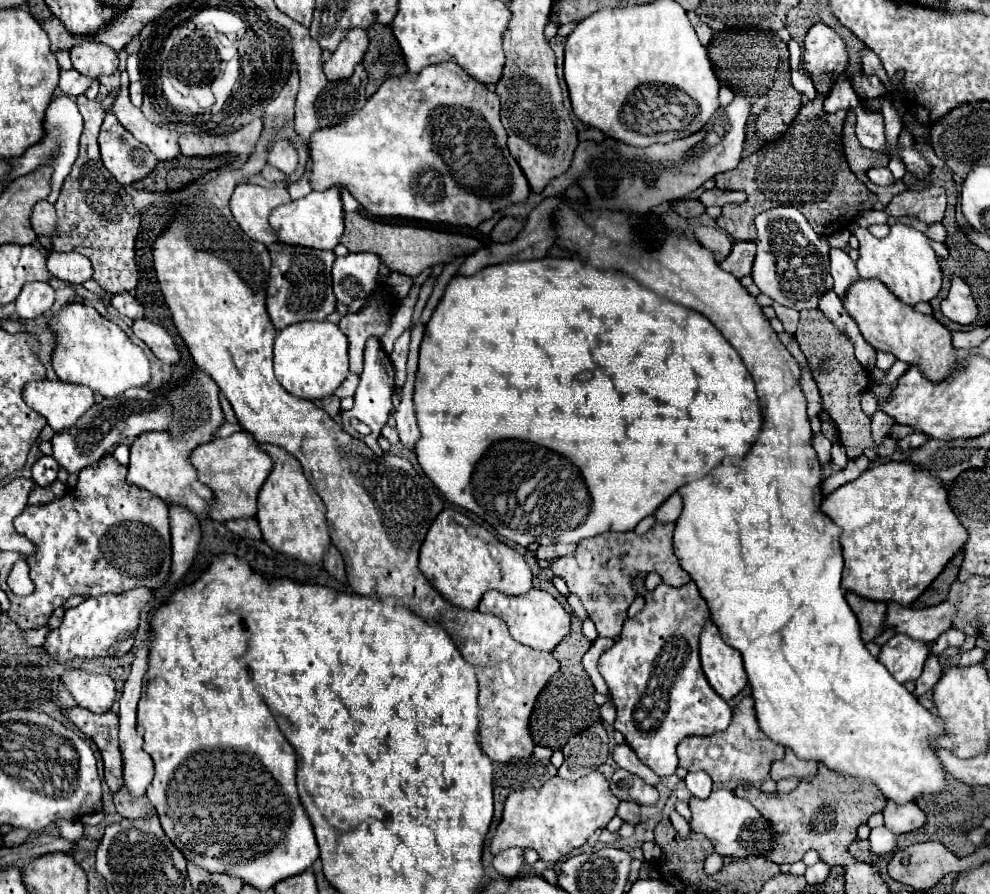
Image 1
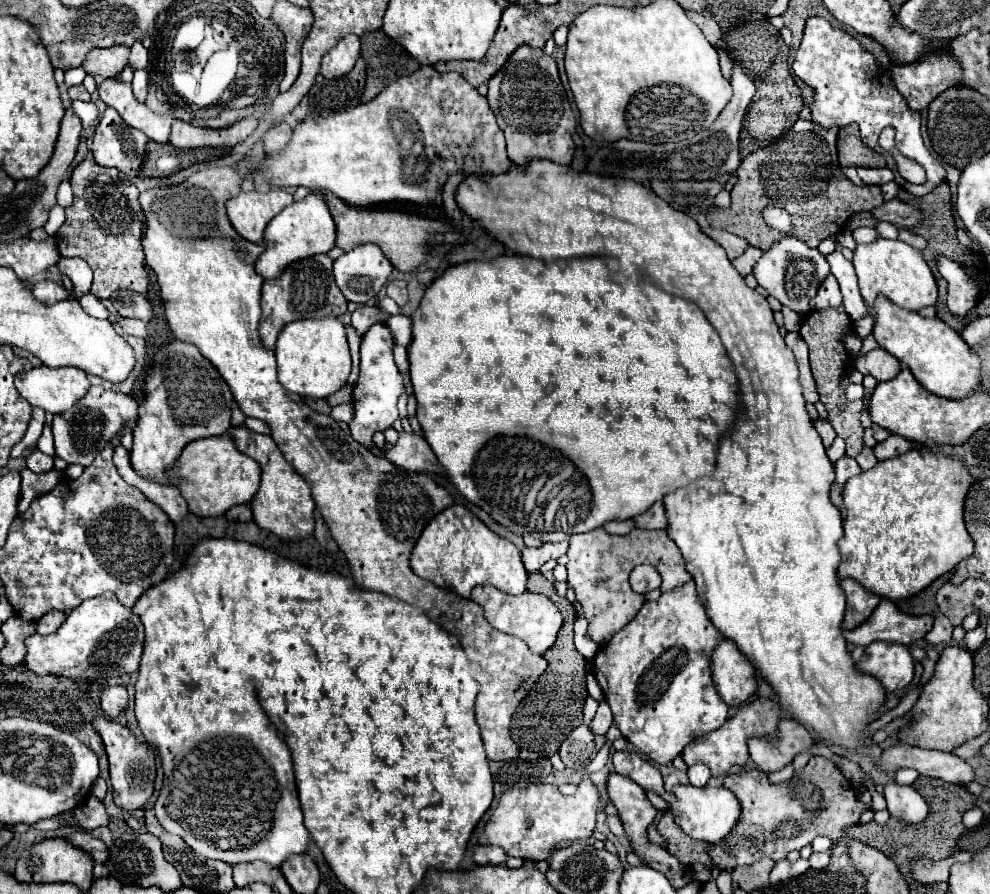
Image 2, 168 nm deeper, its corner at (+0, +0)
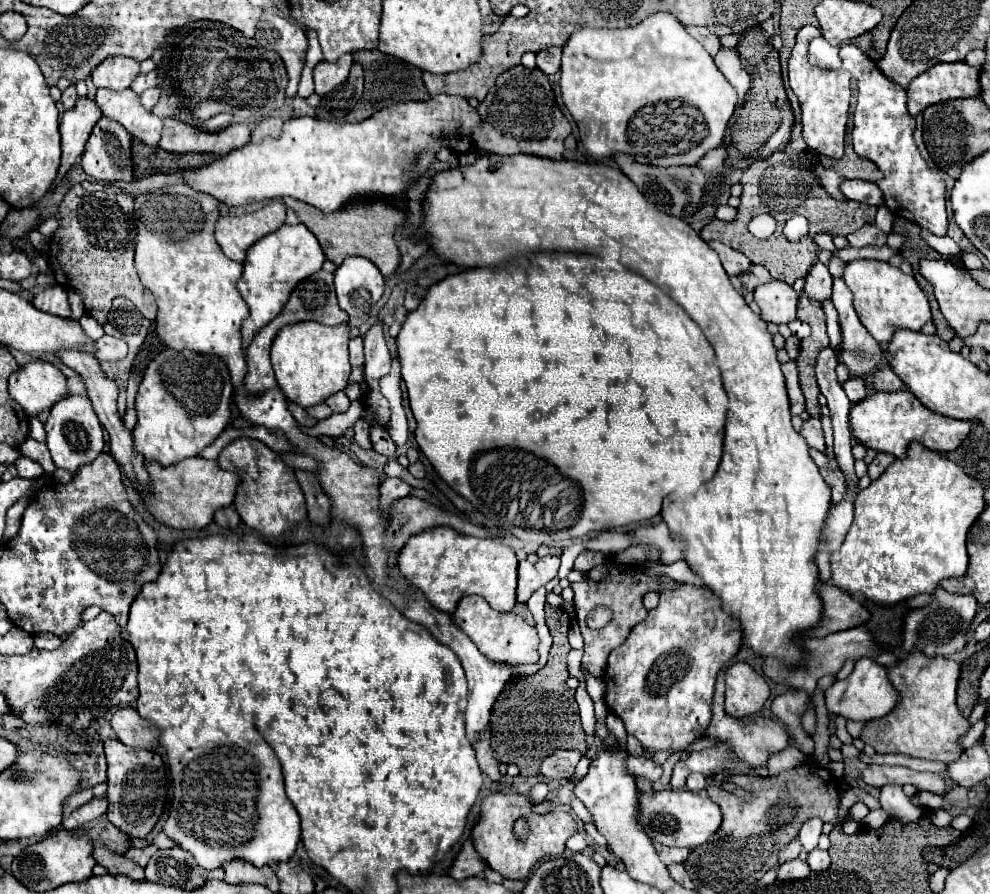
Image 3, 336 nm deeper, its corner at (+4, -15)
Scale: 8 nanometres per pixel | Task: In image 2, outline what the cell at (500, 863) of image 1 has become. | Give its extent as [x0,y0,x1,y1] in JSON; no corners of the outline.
[474,845,508,865]

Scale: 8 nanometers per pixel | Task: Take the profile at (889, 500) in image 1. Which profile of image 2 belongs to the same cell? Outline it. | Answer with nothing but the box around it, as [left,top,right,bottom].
[838,449,974,601]

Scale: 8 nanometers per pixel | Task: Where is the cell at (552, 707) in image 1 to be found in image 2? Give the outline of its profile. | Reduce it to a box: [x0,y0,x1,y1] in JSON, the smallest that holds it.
[512,573,588,755]

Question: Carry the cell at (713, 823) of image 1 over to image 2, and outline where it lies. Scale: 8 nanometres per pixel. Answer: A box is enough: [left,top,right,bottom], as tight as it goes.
[670,785,740,843]

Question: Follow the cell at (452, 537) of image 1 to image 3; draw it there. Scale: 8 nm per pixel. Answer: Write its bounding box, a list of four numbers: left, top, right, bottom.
[398,526,518,612]

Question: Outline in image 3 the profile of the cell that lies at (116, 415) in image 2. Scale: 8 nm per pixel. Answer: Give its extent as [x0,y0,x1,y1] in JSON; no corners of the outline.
[44,396,104,472]

